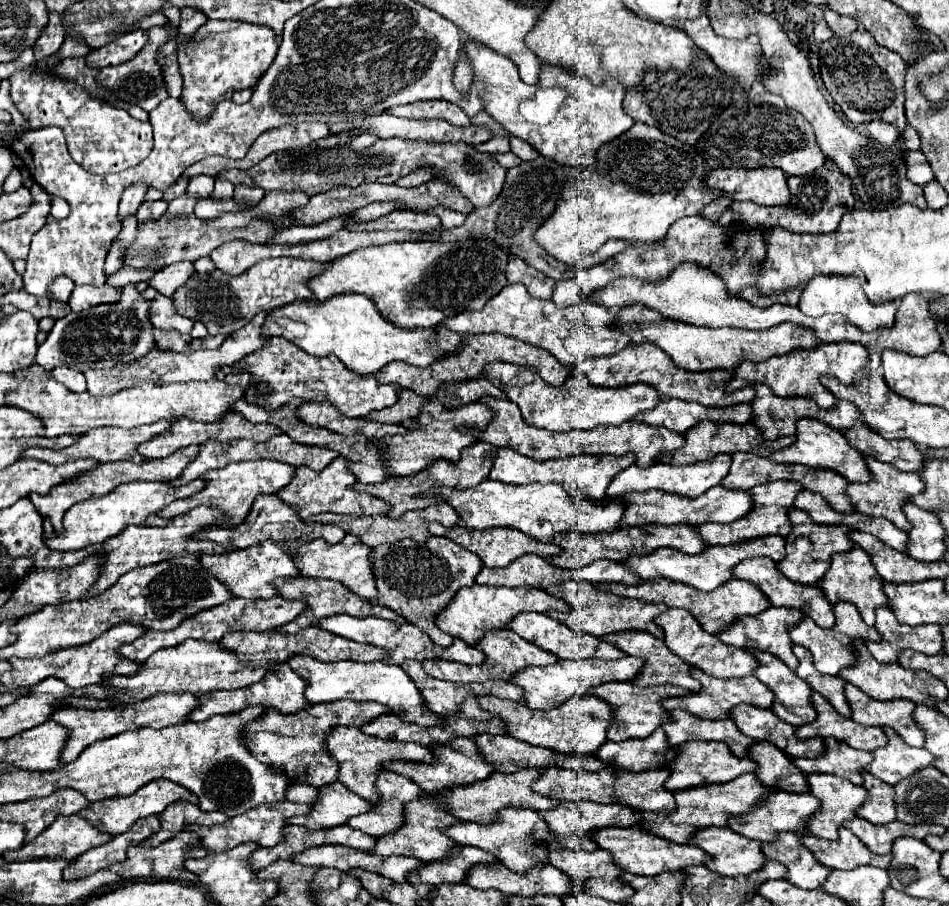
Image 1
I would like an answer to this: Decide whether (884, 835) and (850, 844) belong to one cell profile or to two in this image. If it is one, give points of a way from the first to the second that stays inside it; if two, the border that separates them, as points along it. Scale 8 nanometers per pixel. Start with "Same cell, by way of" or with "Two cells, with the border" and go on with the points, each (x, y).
Two cells, with the border (843, 827), (851, 830), (869, 850), (880, 855), (892, 854)

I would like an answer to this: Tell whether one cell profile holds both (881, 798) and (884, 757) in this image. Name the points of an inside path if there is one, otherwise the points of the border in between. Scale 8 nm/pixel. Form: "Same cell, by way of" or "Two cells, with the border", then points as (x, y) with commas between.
Two cells, with the border (866, 771), (870, 772), (873, 776), (875, 776), (875, 778), (882, 780), (884, 783), (891, 784), (891, 786), (894, 787)

